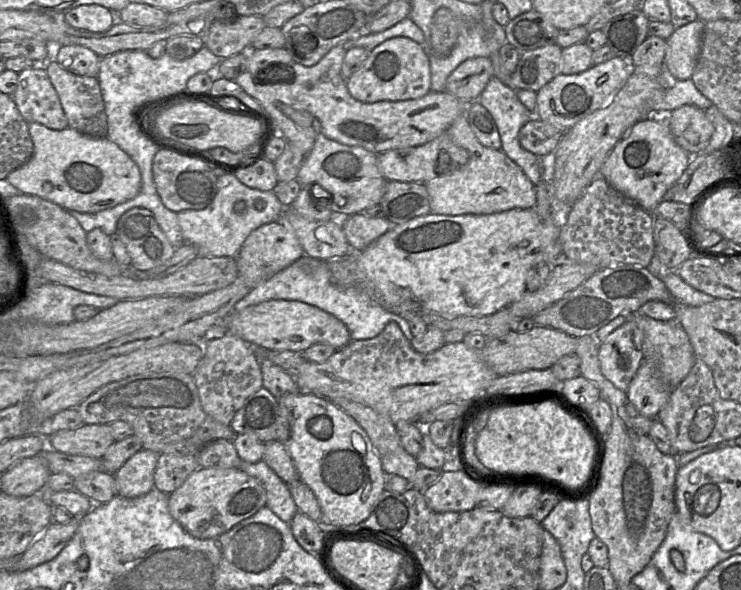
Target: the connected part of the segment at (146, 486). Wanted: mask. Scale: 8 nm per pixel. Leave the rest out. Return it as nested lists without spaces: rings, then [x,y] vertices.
[[[144,448],[132,455],[113,474],[117,495],[136,498],[152,490],[158,457],[158,453]]]

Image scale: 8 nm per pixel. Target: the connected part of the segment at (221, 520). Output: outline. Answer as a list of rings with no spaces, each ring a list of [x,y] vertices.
[[[199,467],[169,494],[172,517],[192,536],[200,539],[221,535],[266,506],[266,491],[259,480],[240,468]]]

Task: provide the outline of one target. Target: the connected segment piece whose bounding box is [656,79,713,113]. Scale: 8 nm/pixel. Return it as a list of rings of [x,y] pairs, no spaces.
[[[691,79],[677,81],[671,88],[666,89],[661,103],[656,104],[658,112],[672,112],[684,105],[693,105],[705,111],[713,103],[703,96],[695,87]]]

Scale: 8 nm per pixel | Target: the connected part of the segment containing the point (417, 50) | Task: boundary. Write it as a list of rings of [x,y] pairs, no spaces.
[[[394,37],[370,51],[363,64],[346,81],[350,95],[363,103],[420,98],[431,91],[429,55],[425,47],[407,37]]]

